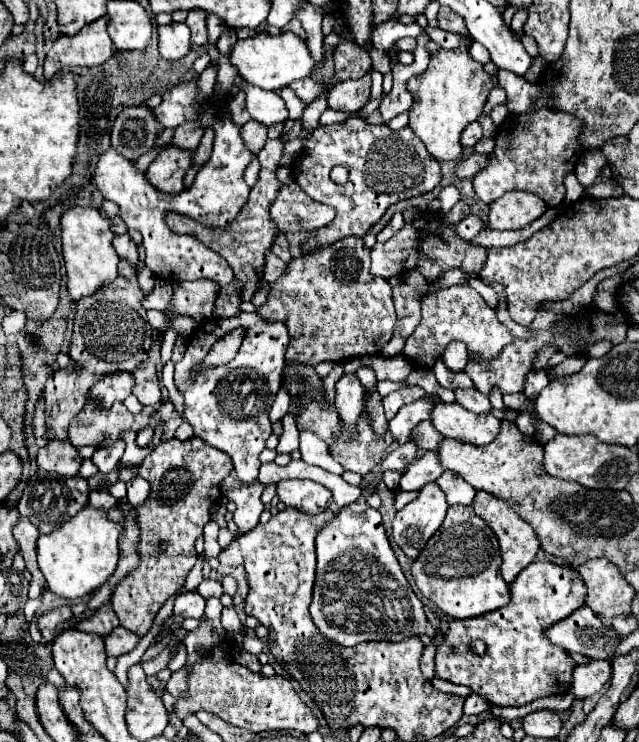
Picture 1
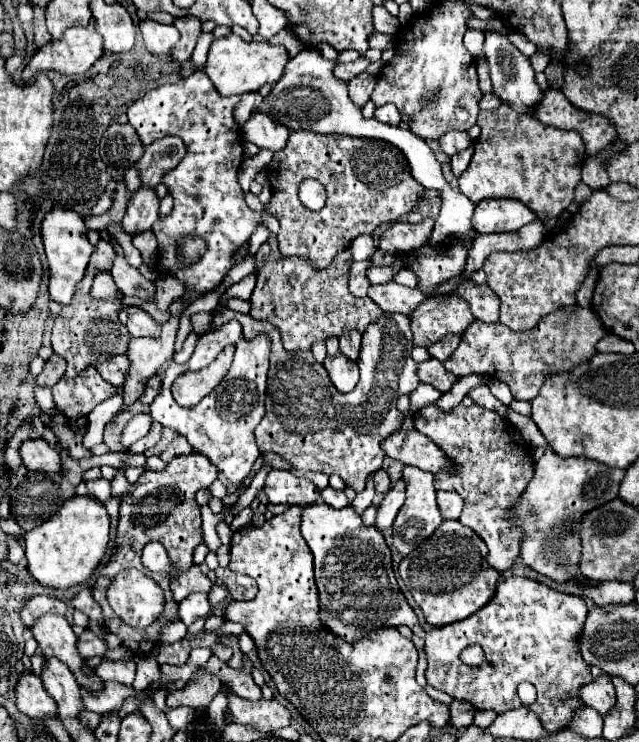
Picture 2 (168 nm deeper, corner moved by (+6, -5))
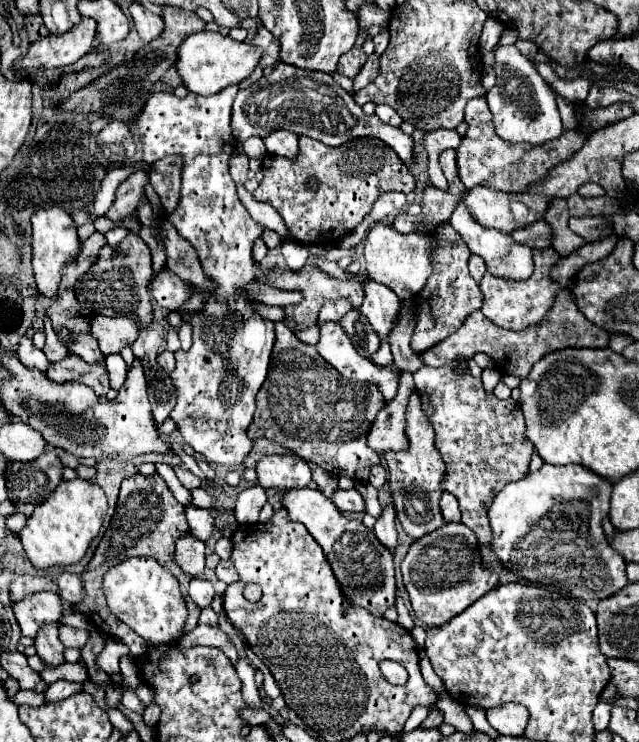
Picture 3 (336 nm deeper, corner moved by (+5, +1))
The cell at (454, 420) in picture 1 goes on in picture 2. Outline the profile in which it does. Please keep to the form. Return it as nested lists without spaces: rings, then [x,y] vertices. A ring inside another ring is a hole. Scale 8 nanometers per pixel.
[[[434,404],[424,406],[414,414],[414,426],[418,432],[426,434],[456,466],[450,472],[440,470],[434,474],[436,490],[458,492],[464,498],[460,522],[472,528],[486,542],[488,564],[498,572],[508,570],[514,560],[518,560],[518,542],[522,534],[504,518],[510,514],[510,508],[532,480],[534,460],[530,444],[526,442],[524,446],[524,438],[516,426],[508,426],[502,416],[478,404],[458,404],[450,412],[442,412]]]

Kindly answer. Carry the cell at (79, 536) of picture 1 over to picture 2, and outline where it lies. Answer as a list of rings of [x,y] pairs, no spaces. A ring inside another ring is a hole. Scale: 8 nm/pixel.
[[[72,496],[66,500],[56,516],[24,534],[28,572],[42,584],[58,590],[82,584],[90,578],[106,552],[110,534],[110,518],[100,500],[94,496]]]

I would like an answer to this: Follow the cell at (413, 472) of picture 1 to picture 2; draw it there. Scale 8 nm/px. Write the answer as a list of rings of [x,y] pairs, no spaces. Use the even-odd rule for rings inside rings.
[[[398,480],[394,484],[394,488],[384,496],[384,500],[380,502],[378,506],[378,512],[376,512],[376,522],[374,526],[384,532],[384,530],[390,530],[392,524],[394,524],[394,518],[398,514],[398,510],[402,508],[404,504],[404,482]]]

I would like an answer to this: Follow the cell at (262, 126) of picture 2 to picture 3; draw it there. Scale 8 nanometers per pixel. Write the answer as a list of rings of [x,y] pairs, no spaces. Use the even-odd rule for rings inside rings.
[[[275,130],[275,132],[269,132],[265,138],[265,148],[269,154],[275,154],[275,156],[285,156],[285,158],[295,158],[297,156],[297,134],[289,132],[289,130]]]

